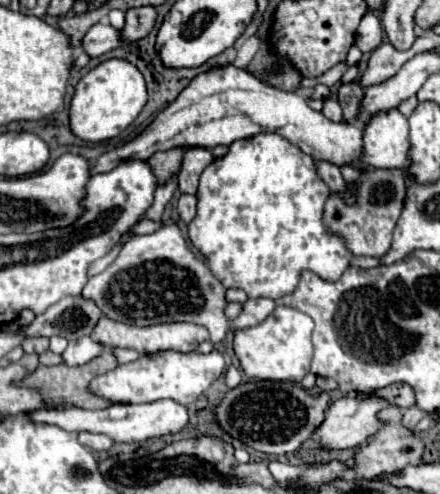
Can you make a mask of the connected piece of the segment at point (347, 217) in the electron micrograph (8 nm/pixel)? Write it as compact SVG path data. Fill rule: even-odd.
M369 168L361 172L361 184L353 194L357 196L355 206L347 206L339 194L331 194L331 198L325 204L325 224L331 232L347 238L347 248L355 256L381 258L389 250L393 228L403 210L403 198L405 198L403 170Z

